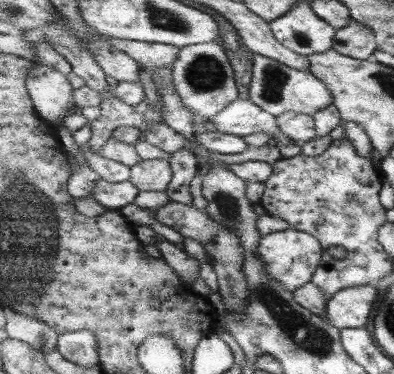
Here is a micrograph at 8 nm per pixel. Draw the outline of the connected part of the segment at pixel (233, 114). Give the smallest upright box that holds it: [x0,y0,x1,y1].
[212,98,302,158]

